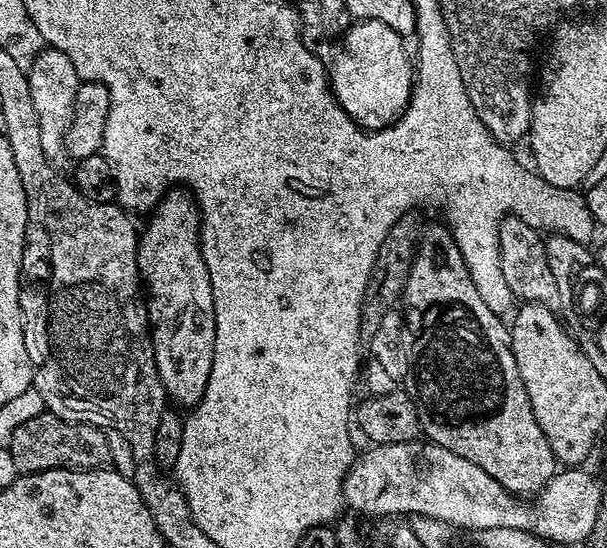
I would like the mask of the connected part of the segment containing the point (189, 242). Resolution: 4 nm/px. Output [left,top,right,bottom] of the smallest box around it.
[138,189,216,409]

